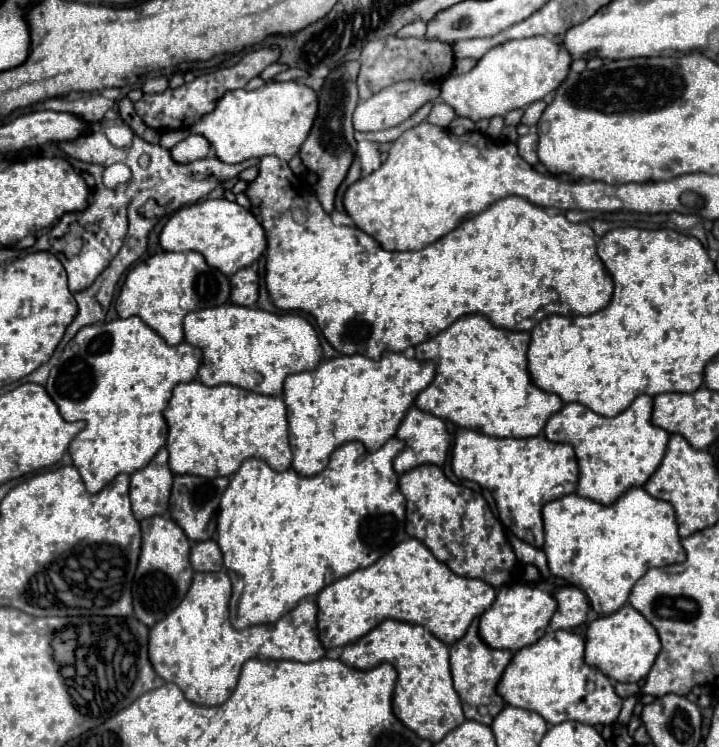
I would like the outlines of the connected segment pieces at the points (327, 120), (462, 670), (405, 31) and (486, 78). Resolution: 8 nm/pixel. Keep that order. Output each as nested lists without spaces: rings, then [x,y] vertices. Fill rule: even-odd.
[[[343,62],[341,66],[333,68],[329,76],[325,78],[325,84],[319,92],[319,112],[315,118],[315,124],[307,136],[307,140],[301,146],[301,160],[307,166],[309,172],[317,174],[317,186],[325,188],[325,198],[317,198],[321,206],[325,208],[327,214],[333,212],[335,208],[335,194],[341,182],[347,176],[347,170],[353,162],[353,156],[357,152],[357,142],[353,138],[353,124],[351,116],[353,110],[359,102],[357,96],[357,72],[359,72],[359,62]]]
[[[473,622],[467,634],[451,646],[451,674],[453,674],[455,690],[463,702],[465,718],[489,726],[495,720],[495,716],[505,708],[505,700],[497,694],[497,684],[511,658],[513,658],[511,650],[495,650],[481,640],[477,622]]]
[[[415,20],[413,24],[407,24],[405,28],[397,30],[395,36],[401,36],[401,38],[411,38],[411,36],[415,36],[415,38],[423,38],[423,36],[425,36],[425,28],[427,28],[425,22]]]
[[[531,36],[521,40],[509,40],[503,46],[491,48],[477,64],[461,76],[447,78],[441,84],[441,100],[449,104],[457,116],[471,120],[483,120],[493,116],[505,116],[509,110],[525,108],[537,100],[543,100],[551,90],[567,78],[571,56],[565,52],[561,36]]]

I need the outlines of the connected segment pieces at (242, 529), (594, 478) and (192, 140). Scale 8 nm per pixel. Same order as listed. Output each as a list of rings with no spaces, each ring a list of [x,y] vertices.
[[[391,438],[379,450],[367,452],[361,442],[347,442],[331,454],[327,468],[315,476],[299,476],[293,468],[275,472],[259,458],[249,458],[241,464],[229,478],[229,488],[221,498],[217,514],[217,544],[233,582],[229,610],[231,624],[237,630],[277,622],[303,598],[317,596],[319,590],[339,578],[371,566],[407,538],[405,496],[399,490],[399,474],[393,470],[393,460],[403,446],[401,440]]]
[[[641,394],[625,412],[607,418],[599,416],[583,404],[565,404],[549,418],[543,434],[553,442],[567,442],[579,458],[579,488],[577,494],[601,504],[613,504],[625,490],[643,486],[663,460],[669,432],[651,422],[653,398]]]
[[[189,134],[185,140],[181,140],[179,144],[175,144],[169,152],[171,152],[171,156],[173,156],[175,162],[189,164],[189,162],[205,158],[209,150],[211,150],[211,146],[209,146],[209,142],[203,136]]]

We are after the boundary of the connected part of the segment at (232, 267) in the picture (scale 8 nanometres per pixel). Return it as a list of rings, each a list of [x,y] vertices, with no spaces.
[[[221,198],[221,200],[201,200],[175,212],[167,220],[159,236],[159,244],[163,250],[171,252],[189,252],[189,250],[201,252],[209,266],[221,270],[225,276],[233,276],[237,270],[251,266],[253,262],[259,260],[259,256],[267,248],[267,238],[263,226],[247,208],[239,206],[237,202]]]

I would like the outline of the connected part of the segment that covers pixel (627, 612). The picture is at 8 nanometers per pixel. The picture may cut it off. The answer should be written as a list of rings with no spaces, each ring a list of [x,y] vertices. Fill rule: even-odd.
[[[625,604],[621,610],[609,616],[601,616],[587,628],[585,644],[585,662],[597,666],[603,674],[615,682],[639,682],[643,680],[651,666],[655,664],[657,654],[661,652],[661,642],[657,630],[637,612],[631,604]]]

